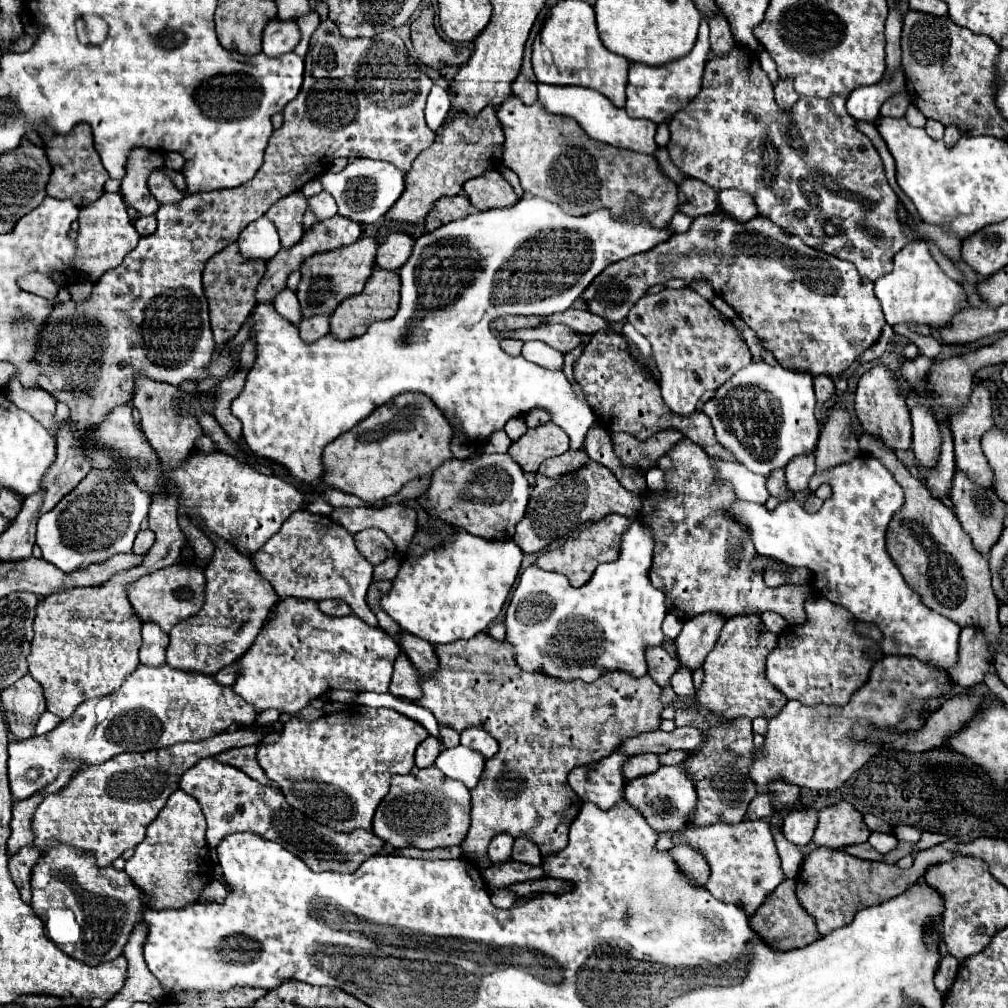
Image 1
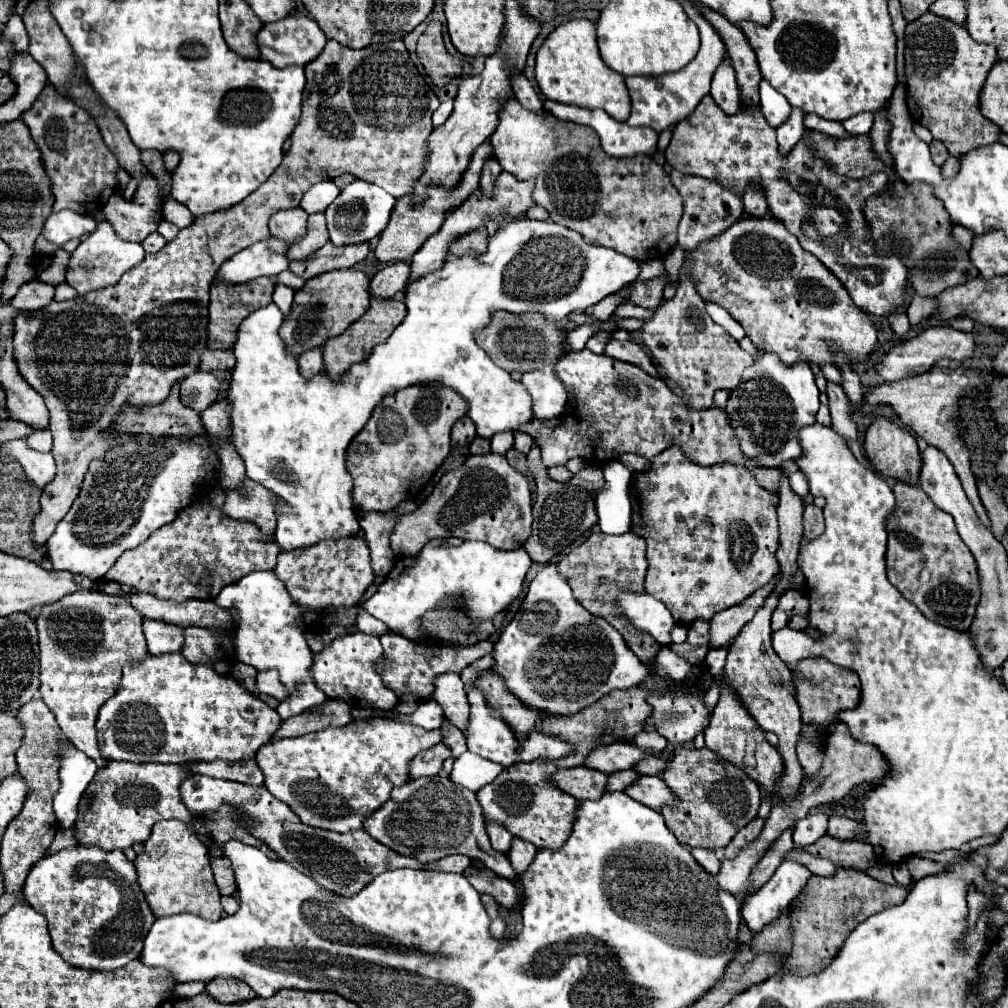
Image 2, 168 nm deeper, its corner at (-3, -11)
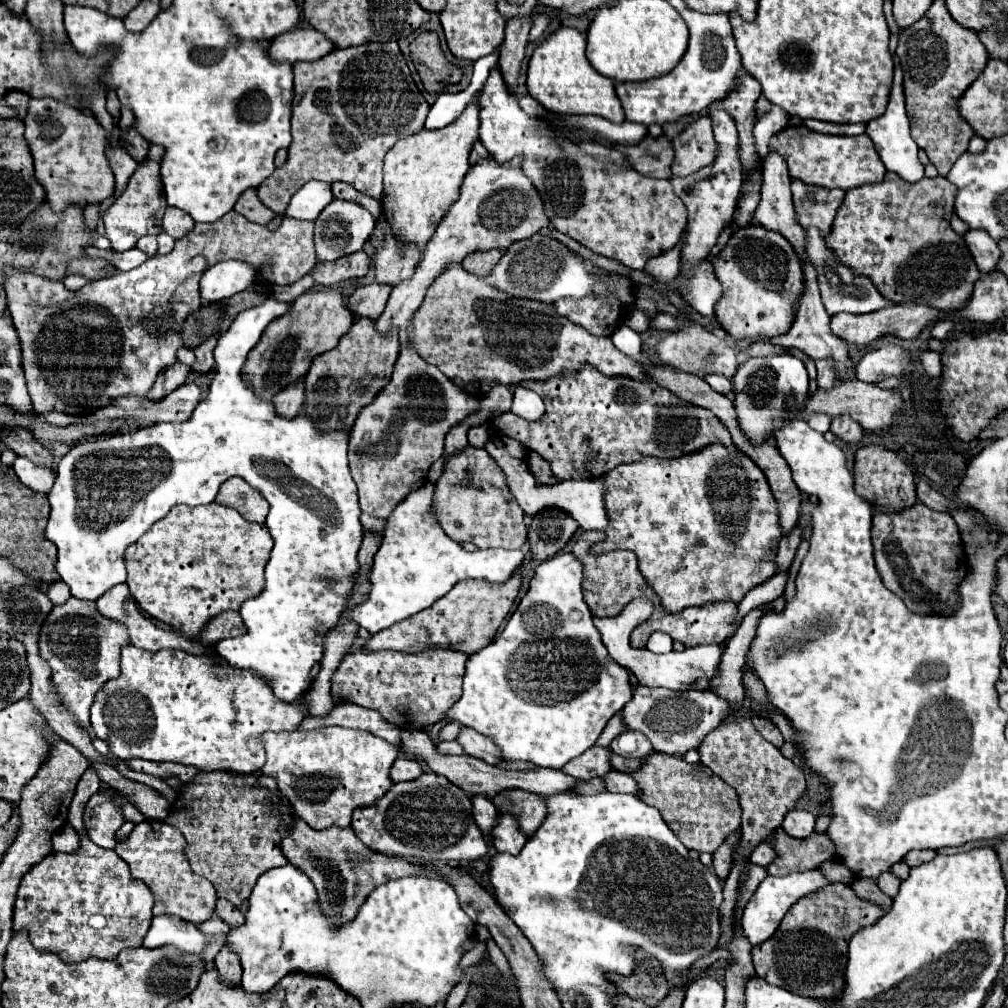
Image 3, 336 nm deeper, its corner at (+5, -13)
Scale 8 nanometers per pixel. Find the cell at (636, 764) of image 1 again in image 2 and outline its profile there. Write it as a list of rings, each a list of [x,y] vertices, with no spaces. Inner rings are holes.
[[[621,770],[621,772],[613,772],[607,778],[605,790],[625,790],[629,784],[633,784],[633,780],[637,780],[639,774],[635,770]]]

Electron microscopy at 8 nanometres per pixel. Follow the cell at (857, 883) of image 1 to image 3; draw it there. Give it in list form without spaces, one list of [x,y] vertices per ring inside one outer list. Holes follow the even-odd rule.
[[[833,882],[797,900],[777,932],[763,944],[753,946],[753,964],[759,978],[781,986],[795,994],[813,998],[835,998],[843,988],[843,974],[847,964],[847,944],[851,936],[863,926],[875,924],[885,910],[873,902],[855,896],[849,884]]]

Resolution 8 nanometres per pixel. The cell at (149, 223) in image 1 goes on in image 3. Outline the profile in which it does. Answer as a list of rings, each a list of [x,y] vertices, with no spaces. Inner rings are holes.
[[[143,236],[137,240],[137,248],[141,252],[145,252],[147,256],[155,256],[157,254],[157,240],[155,236]]]

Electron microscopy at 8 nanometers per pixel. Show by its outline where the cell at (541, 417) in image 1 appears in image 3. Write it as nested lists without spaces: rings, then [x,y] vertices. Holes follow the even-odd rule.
[[[545,508],[537,512],[527,532],[531,558],[539,562],[553,558],[569,542],[577,528],[577,520],[559,508]]]

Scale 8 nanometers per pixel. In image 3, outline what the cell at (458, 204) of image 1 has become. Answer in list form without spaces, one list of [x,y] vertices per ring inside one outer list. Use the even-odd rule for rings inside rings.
[[[487,250],[487,252],[473,252],[469,254],[461,266],[475,274],[475,276],[487,276],[487,272],[493,268],[493,264],[497,264],[497,260],[501,258],[501,252],[499,250]]]

